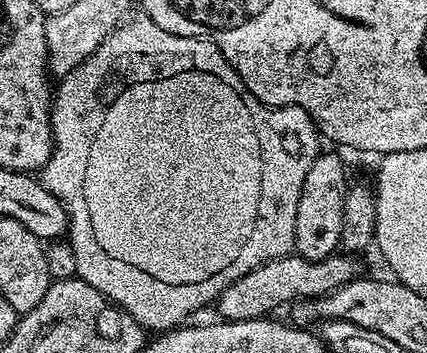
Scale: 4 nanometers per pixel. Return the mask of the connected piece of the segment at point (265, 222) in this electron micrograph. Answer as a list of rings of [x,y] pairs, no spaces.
[[[139,19],[140,21],[129,20],[127,23],[114,30],[103,43],[87,57],[80,66],[74,71],[70,71],[59,82],[58,88],[54,93],[52,102],[52,154],[50,159],[44,165],[42,170],[42,180],[44,189],[50,191],[50,195],[54,195],[66,207],[68,212],[68,233],[70,234],[70,244],[74,251],[74,263],[76,264],[76,276],[80,277],[86,283],[90,283],[90,287],[94,287],[103,297],[108,298],[113,305],[119,305],[125,313],[128,313],[136,320],[137,323],[146,331],[167,331],[183,326],[189,320],[191,313],[196,313],[199,309],[204,309],[213,304],[222,291],[226,291],[226,287],[230,287],[230,283],[234,283],[238,279],[242,279],[242,275],[246,275],[250,271],[257,269],[259,265],[264,265],[268,261],[273,261],[279,257],[289,256],[295,250],[296,240],[294,239],[294,219],[298,219],[298,195],[302,195],[302,179],[306,179],[307,173],[310,172],[310,163],[314,163],[314,159],[321,152],[322,138],[316,128],[315,123],[310,119],[310,115],[306,111],[302,111],[302,107],[294,107],[288,105],[284,109],[273,109],[270,105],[263,105],[258,99],[254,99],[252,92],[248,90],[248,83],[235,71],[232,70],[232,64],[228,62],[217,45],[211,41],[204,40],[203,37],[183,37],[182,35],[170,35],[170,31],[162,31],[162,27],[158,27],[150,20]]]

